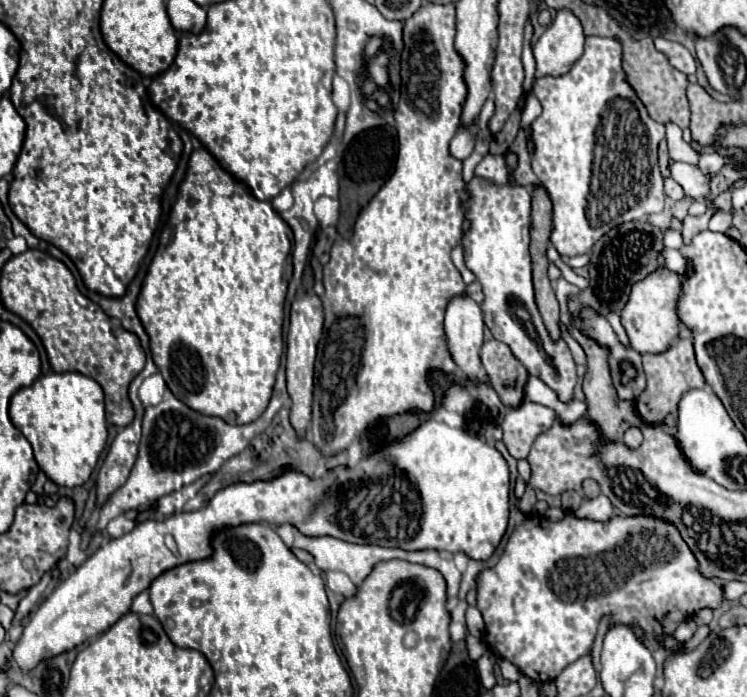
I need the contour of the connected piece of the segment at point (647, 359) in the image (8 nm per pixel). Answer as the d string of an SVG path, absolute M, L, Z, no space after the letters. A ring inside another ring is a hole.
M680 335L666 353L642 355L642 363L644 363L648 385L646 385L646 391L640 395L640 399L636 399L636 407L638 407L638 413L640 413L644 423L662 425L664 419L668 417L668 413L676 417L680 395L684 395L684 391L706 387L706 379L696 363L693 339L690 335L689 337L688 335Z

